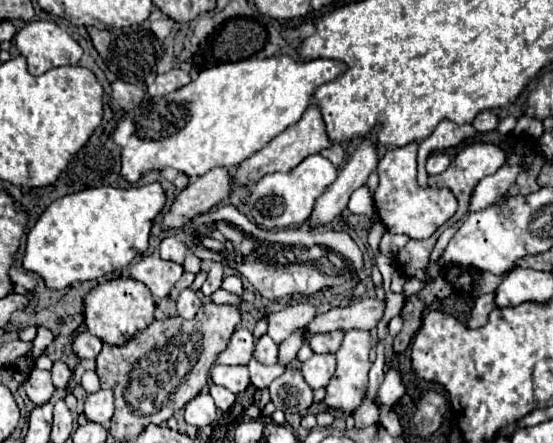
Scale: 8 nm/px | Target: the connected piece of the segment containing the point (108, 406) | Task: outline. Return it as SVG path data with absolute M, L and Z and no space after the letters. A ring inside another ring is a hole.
M101 389L101 391L95 391L87 397L85 401L85 409L83 413L87 413L85 417L89 421L95 421L95 423L101 423L101 425L107 425L109 419L113 417L113 391L109 389Z

